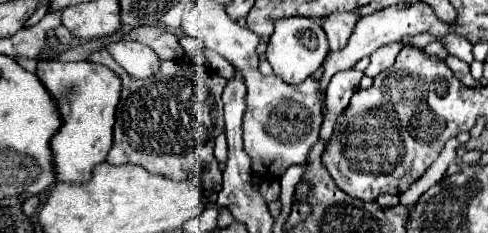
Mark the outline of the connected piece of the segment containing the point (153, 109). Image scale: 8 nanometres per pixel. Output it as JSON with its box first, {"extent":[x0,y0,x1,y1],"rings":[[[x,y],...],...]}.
{"extent":[88,50,228,182],"rings":[[[108,50],[88,56],[90,62],[112,68],[122,78],[122,98],[114,124],[114,146],[108,152],[110,164],[138,164],[152,174],[170,180],[184,180],[202,174],[208,168],[208,180],[220,182],[222,172],[214,158],[216,132],[224,132],[224,104],[222,92],[228,82],[206,64],[186,60],[162,62],[156,76],[138,80],[130,76]]]}

